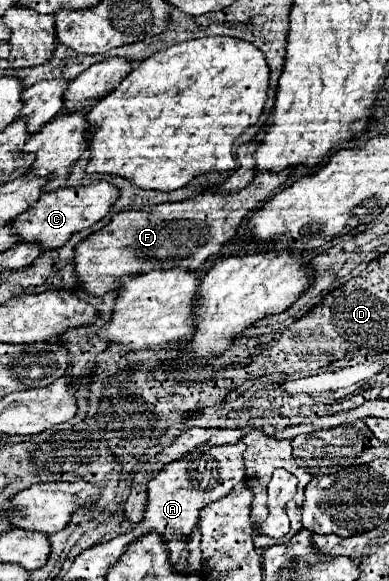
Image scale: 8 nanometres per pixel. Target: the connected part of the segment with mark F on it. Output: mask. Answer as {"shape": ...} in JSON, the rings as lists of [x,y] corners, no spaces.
{"shape":[[[284,170],[280,174],[274,172],[258,172],[254,180],[248,184],[248,188],[242,188],[236,194],[212,194],[204,192],[196,198],[182,200],[176,204],[164,204],[158,208],[152,208],[150,212],[118,212],[112,216],[112,220],[98,232],[92,232],[88,238],[84,238],[78,248],[74,250],[74,270],[80,288],[88,296],[104,296],[106,292],[114,290],[118,286],[118,280],[124,276],[140,276],[150,270],[168,270],[168,268],[184,268],[184,270],[198,270],[206,258],[216,254],[226,240],[230,240],[236,234],[236,228],[240,226],[240,220],[246,218],[258,202],[264,202],[272,190],[282,186],[288,180],[290,170]]]}

